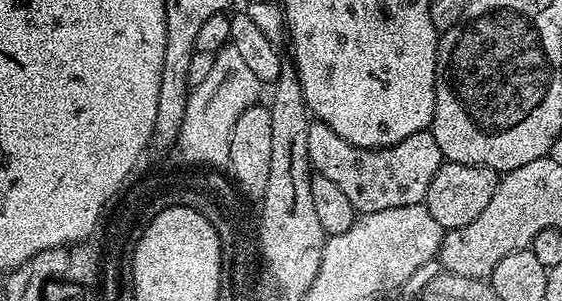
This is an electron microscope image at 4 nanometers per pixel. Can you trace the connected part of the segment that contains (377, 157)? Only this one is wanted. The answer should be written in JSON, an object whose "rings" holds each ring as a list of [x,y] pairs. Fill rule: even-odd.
{"rings":[[[315,119],[309,127],[309,160],[315,173],[333,179],[355,210],[364,214],[426,202],[429,183],[433,183],[433,175],[437,175],[445,158],[430,131],[414,133],[409,139],[401,139],[401,143],[386,145],[384,149],[362,149]]]}

